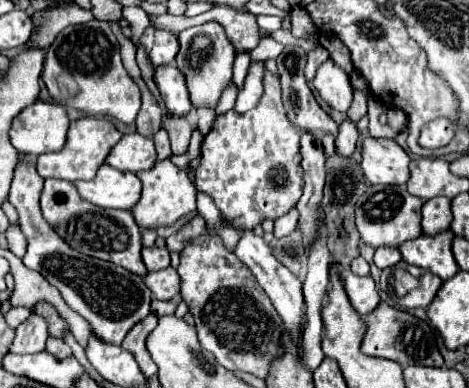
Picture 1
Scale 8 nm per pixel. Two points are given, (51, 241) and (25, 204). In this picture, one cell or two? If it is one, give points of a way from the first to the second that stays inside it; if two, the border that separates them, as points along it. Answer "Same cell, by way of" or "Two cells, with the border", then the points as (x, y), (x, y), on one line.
Same cell, by way of (27, 204)

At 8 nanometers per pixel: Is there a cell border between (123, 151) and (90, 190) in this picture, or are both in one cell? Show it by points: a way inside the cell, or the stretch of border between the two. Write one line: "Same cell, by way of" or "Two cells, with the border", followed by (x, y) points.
Two cells, with the border (105, 162), (107, 163), (107, 165), (110, 165), (111, 167), (118, 169), (119, 171), (130, 171), (131, 173), (137, 174)

